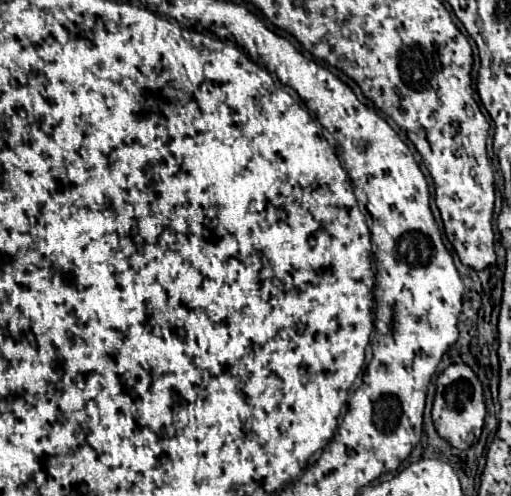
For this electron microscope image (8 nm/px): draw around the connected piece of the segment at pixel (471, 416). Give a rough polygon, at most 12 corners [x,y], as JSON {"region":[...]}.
{"region":[[467,364],[437,378],[433,424],[465,450],[481,436],[485,401]]}

